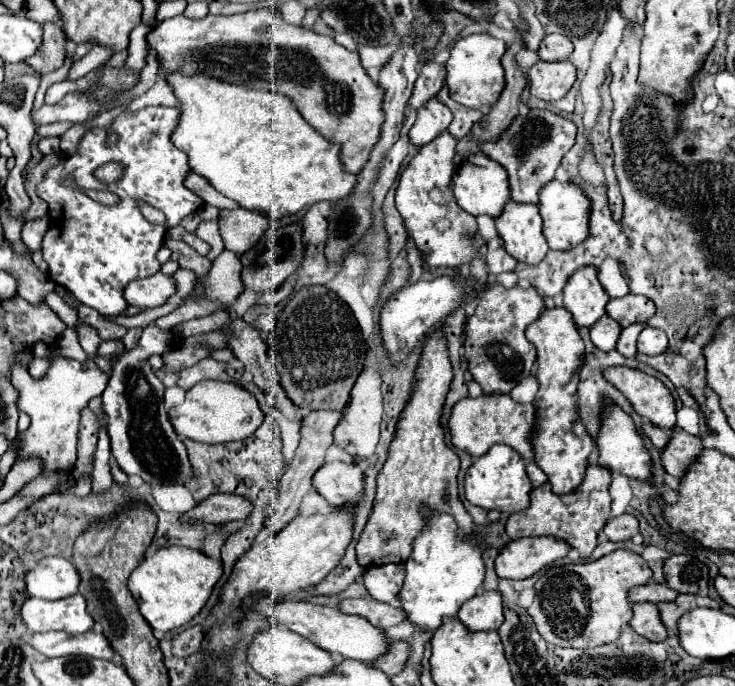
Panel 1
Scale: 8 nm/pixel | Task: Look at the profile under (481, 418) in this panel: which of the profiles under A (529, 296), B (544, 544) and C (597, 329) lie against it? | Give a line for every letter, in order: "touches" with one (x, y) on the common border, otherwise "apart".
A: touches (496, 391)
B: apart
C: apart

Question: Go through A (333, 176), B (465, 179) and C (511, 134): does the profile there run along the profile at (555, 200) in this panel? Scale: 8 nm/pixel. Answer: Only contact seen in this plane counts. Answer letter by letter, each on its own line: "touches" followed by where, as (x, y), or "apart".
A: apart
B: apart
C: touches (541, 189)

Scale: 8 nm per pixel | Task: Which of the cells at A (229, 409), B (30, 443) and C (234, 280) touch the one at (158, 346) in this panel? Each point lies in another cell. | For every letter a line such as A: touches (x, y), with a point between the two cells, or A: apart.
A: touches (173, 427)
B: touches (106, 385)
C: touches (162, 328)

